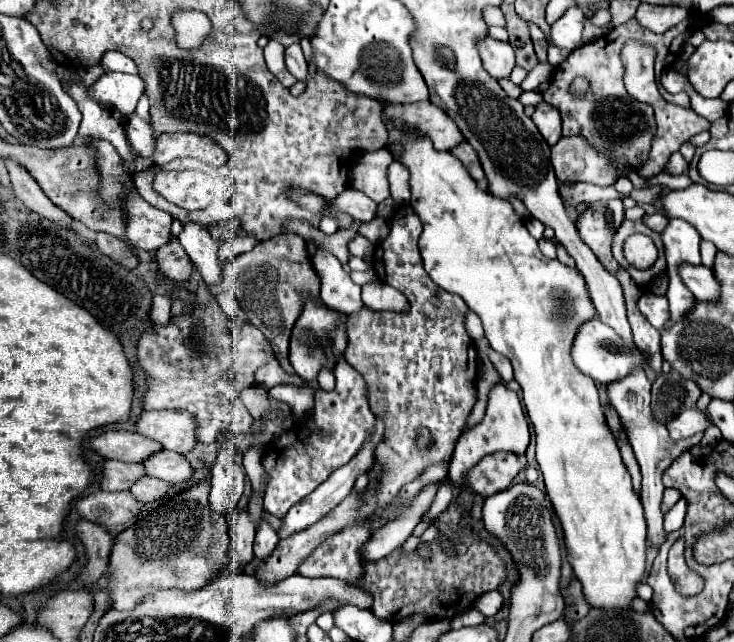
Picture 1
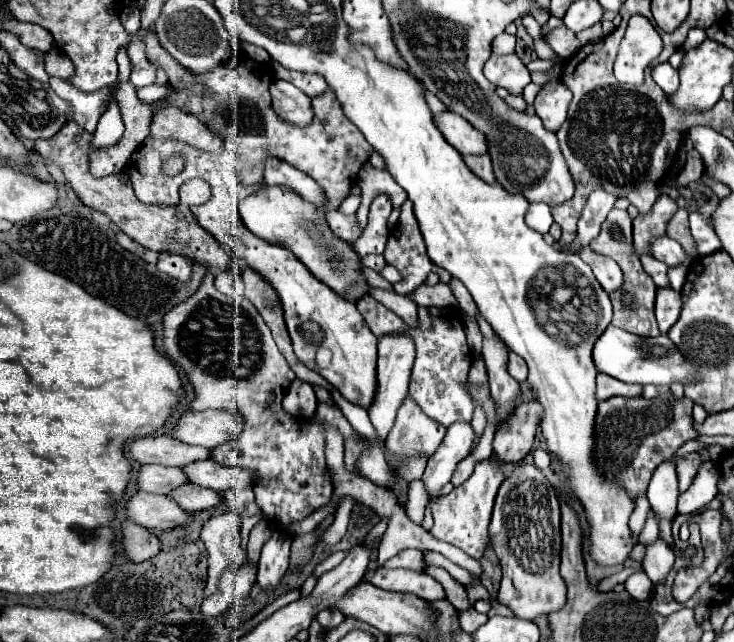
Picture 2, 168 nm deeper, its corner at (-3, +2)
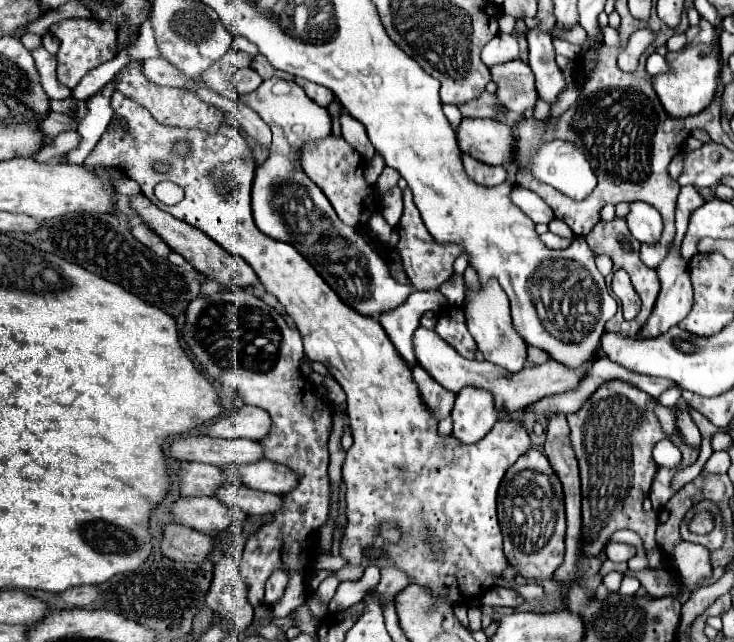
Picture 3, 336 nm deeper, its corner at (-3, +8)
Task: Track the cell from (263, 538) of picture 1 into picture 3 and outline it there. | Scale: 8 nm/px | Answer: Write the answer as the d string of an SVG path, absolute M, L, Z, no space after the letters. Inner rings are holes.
M276 569L266 581L266 597L264 597L266 603L268 605L276 603L282 597L284 587L286 587L286 573L282 569Z

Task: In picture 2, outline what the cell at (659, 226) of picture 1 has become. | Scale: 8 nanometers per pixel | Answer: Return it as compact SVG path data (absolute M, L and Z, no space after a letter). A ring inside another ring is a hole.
M680 209L680 211L674 213L674 217L668 221L666 233L668 233L668 237L676 239L688 255L692 255L694 259L698 257L696 243L692 241L692 235L690 235L690 229L688 229L688 211L686 209Z

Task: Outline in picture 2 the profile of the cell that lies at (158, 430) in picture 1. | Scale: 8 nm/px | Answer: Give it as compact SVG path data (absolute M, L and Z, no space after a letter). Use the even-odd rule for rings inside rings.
M190 411L178 421L174 429L174 437L182 443L210 449L238 439L242 433L244 417L240 413L228 411Z

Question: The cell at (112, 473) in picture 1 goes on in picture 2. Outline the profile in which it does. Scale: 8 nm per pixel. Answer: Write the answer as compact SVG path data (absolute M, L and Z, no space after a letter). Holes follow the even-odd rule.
M144 465L140 469L140 491L156 493L156 495L168 495L172 489L178 489L178 485L190 483L186 473L180 467L164 467L164 465Z

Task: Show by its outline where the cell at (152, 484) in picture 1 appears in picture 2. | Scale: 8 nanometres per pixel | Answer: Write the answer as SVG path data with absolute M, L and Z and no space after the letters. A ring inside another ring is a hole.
M182 485L178 489L174 489L170 493L172 499L178 501L178 505L186 511L206 511L206 509L214 509L220 505L222 501L222 495L212 491L212 489L206 489L206 487L200 487L200 485Z

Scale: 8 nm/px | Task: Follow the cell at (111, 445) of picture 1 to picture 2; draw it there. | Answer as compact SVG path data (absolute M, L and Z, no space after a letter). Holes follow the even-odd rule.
M142 437L134 439L130 445L130 457L140 463L156 465L174 465L184 467L194 461L212 459L212 449L186 445L174 437Z

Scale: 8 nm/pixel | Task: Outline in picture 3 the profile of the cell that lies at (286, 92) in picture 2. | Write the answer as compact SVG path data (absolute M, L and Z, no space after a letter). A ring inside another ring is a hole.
M274 77L266 79L254 93L240 97L240 101L252 107L274 135L270 157L256 169L252 183L252 215L256 227L264 235L296 247L338 297L358 313L378 315L404 303L416 289L412 285L400 285L390 277L386 261L376 253L368 237L338 219L326 195L298 165L298 151L304 141L330 135L332 123L328 111L308 99L294 81Z

